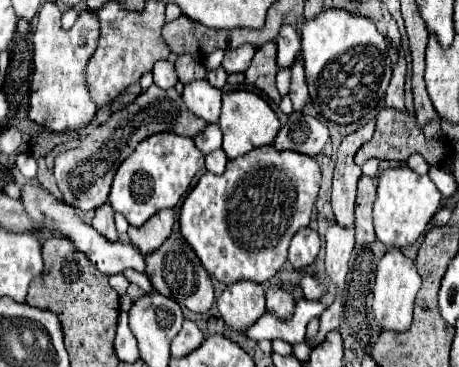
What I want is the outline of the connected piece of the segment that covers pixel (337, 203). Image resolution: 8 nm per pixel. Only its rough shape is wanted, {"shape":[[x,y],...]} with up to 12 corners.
{"shape":[[374,122],[348,134],[336,154],[332,208],[340,226],[354,224],[358,148],[374,134]]}

